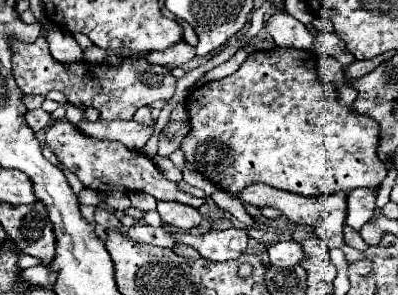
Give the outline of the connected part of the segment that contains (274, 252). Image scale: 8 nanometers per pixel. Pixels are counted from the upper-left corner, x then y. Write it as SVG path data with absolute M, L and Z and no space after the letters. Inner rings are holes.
M278 241L268 247L268 257L274 267L292 267L304 259L304 253L296 241Z

